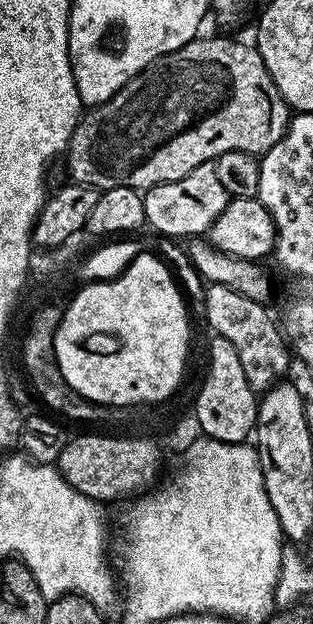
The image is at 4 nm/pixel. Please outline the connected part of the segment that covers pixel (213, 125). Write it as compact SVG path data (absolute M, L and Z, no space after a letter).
M197 36L191 42L187 42L182 48L178 48L169 54L163 54L161 58L154 60L148 65L142 73L131 78L109 102L103 102L101 106L91 107L81 117L80 125L76 127L76 130L72 134L72 139L69 140L66 151L66 159L68 158L68 178L73 183L84 183L95 187L100 192L109 190L110 188L118 188L119 186L129 186L143 192L158 184L182 180L182 176L186 176L194 168L198 168L206 161L217 160L224 153L237 150L238 152L262 156L270 148L274 148L274 144L278 144L278 140L282 140L282 136L288 130L290 107L278 92L278 88L274 84L274 80L270 76L270 72L266 68L266 64L262 60L260 53L256 50L255 45L248 43L247 46L246 43L235 42L232 38L204 37Z

